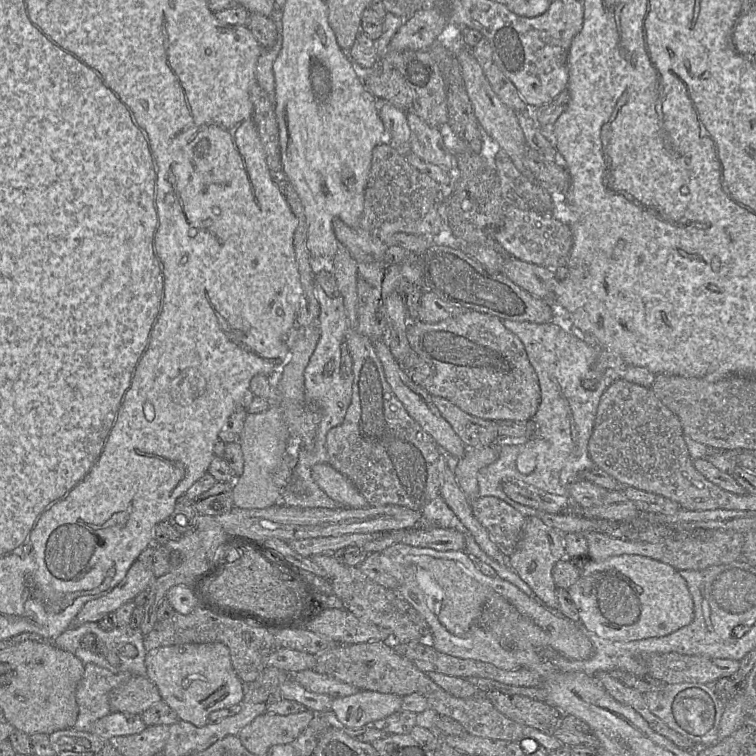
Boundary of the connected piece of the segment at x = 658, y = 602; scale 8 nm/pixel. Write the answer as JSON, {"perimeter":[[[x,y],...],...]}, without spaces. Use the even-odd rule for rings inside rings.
{"perimeter":[[[620,555],[603,561],[590,560],[578,580],[567,589],[587,631],[615,642],[631,642],[667,636],[694,619],[694,604],[685,580],[668,564],[640,555]]]}

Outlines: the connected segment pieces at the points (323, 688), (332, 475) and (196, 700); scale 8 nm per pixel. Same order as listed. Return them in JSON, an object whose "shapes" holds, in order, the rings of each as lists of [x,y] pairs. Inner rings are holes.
{"shapes":[[[[303,670],[289,674],[293,680],[306,690],[317,694],[325,694],[333,699],[350,696],[359,691],[355,686],[341,682],[328,675],[318,673],[315,670]]],[[[329,463],[315,464],[311,473],[319,488],[344,508],[365,508],[368,506],[368,502],[355,485]]],[[[220,642],[158,647],[146,653],[145,667],[147,677],[157,686],[162,701],[177,713],[180,720],[190,722],[196,727],[205,726],[213,711],[240,704],[244,696],[244,683],[233,669],[229,649]]]]}

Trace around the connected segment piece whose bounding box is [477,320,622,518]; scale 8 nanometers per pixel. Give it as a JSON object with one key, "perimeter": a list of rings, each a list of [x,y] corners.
{"perimeter":[[[511,320],[502,321],[505,327],[515,334],[525,347],[529,362],[538,377],[541,401],[535,416],[531,419],[534,423],[534,431],[529,438],[526,440],[502,440],[499,443],[499,458],[479,470],[477,474],[478,496],[496,497],[509,504],[526,518],[538,517],[539,510],[522,505],[509,498],[503,492],[503,484],[516,482],[569,499],[569,487],[578,479],[578,475],[584,470],[597,468],[589,456],[588,443],[593,432],[598,405],[607,387],[614,380],[622,378],[619,378],[619,374],[610,368],[607,368],[606,371],[595,370],[595,362],[599,354],[596,341],[584,342],[553,321],[545,324]]]}

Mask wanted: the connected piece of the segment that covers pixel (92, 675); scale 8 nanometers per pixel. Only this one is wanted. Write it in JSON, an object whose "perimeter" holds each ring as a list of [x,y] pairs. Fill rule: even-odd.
{"perimeter":[[[94,663],[85,664],[83,677],[76,689],[79,713],[71,729],[90,732],[94,722],[112,713],[110,693],[132,677],[129,672],[113,673]]]}

